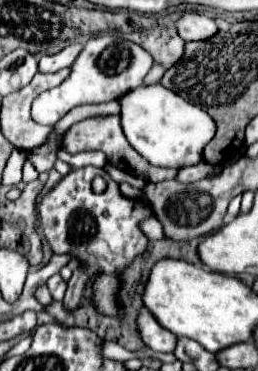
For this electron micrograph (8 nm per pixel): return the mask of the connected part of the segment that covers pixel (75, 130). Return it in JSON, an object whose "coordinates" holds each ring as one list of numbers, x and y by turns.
{"coordinates":[[110,114,110,116,92,116,86,120,80,120,76,124,72,124,62,140,62,150,68,154,78,154,84,150,100,150,108,156,108,162,120,170,124,170,126,174,132,174,136,178,144,178,148,182,162,182,162,180,172,180,176,176,178,170,172,168,156,168,146,164,146,160,142,160,142,156,138,156,138,152,134,152,134,148,128,144,122,126,120,126,120,116,118,114]]}

